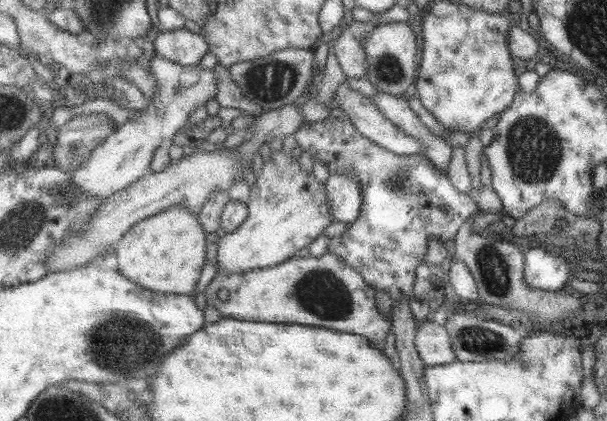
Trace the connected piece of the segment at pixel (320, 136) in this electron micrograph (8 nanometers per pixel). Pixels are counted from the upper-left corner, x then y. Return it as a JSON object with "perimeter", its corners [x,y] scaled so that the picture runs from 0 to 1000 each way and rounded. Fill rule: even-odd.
{"perimeter":[[[540,278],[530,290],[504,290],[484,318],[484,328],[491,340],[491,359],[507,361],[517,380],[537,392],[544,411],[577,411],[593,425],[600,468],[596,504],[586,527],[573,532],[560,563],[544,565],[539,599],[558,603],[577,632],[586,634],[619,689],[639,694],[647,722],[662,705],[677,705],[684,691],[685,641],[702,618],[708,570],[730,577],[750,568],[768,523],[786,504],[778,463],[755,456],[738,413],[718,397],[703,371],[652,368],[624,352],[613,330],[595,321],[572,280]]]}

